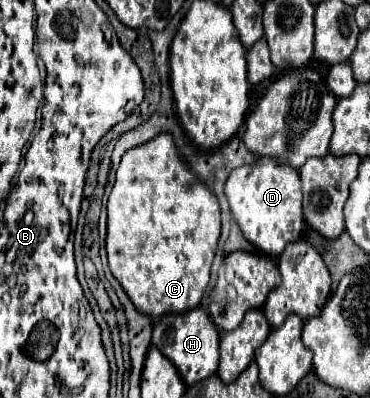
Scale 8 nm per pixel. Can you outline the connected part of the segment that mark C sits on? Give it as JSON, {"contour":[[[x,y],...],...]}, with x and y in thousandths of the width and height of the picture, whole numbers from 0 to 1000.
{"contour":[[[430,337],[332,387],[289,528],[295,673],[370,784],[441,794],[532,774],[586,628],[592,513],[495,412],[462,337]]]}

